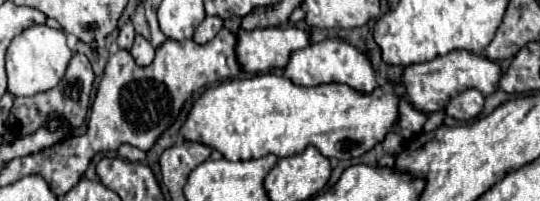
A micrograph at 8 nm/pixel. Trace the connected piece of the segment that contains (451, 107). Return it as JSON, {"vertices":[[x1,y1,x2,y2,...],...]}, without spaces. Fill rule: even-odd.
{"vertices":[[468,88,450,100,450,104,446,106,446,114,456,120,474,120,482,112,482,106,484,106,482,92]]}

